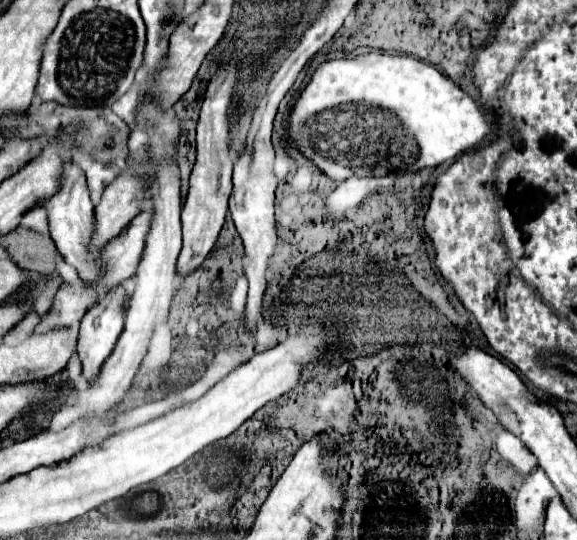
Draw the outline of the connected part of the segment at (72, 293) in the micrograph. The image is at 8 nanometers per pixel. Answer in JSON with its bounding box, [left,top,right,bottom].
[36,280,102,332]

